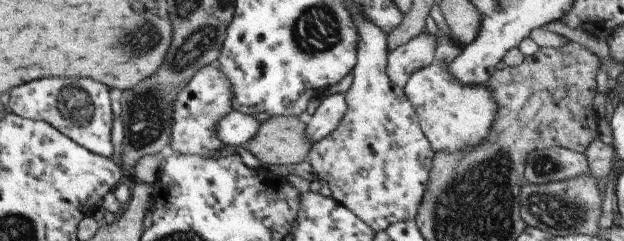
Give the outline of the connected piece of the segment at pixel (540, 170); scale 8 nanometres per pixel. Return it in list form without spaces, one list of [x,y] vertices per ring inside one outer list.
[[[564,147],[540,149],[528,154],[523,172],[526,182],[554,184],[589,173],[589,163],[584,152]]]

